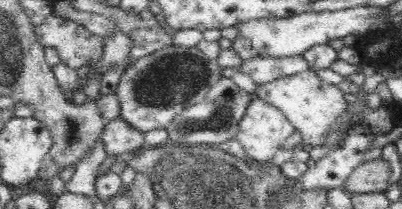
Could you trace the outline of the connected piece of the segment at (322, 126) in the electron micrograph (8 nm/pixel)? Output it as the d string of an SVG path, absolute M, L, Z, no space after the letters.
M303 70L299 74L293 74L288 76L281 76L271 82L265 82L265 84L256 84L255 94L259 99L273 107L278 109L287 120L295 126L296 130L301 132L303 136L303 144L310 144L313 149L325 144L327 136L331 130L331 126L335 123L335 120L339 118L343 113L347 111L349 104L345 101L344 93L338 88L337 85L328 84L323 82L313 70Z

